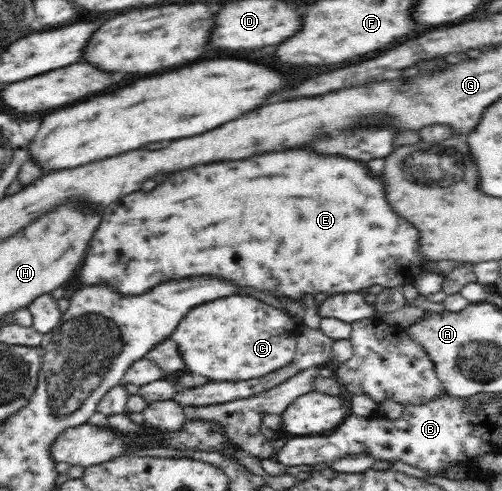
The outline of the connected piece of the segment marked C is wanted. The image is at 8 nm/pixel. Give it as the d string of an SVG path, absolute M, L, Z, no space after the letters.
M238 294L198 305L198 309L192 309L177 325L171 338L178 344L188 372L204 375L213 381L246 381L278 371L292 361L297 346L294 339L301 333L300 325L279 308L253 296Z

